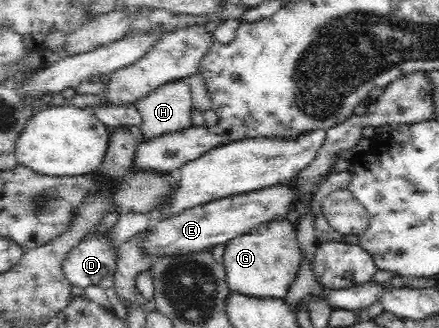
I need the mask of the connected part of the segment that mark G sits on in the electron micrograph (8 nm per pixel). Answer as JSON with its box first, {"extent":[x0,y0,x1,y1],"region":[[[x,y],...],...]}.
{"extent":[222,217,301,299],"region":[[[287,217],[273,218],[256,225],[225,244],[222,265],[229,290],[250,297],[285,299],[285,293],[301,267],[301,254],[296,228]]]}

